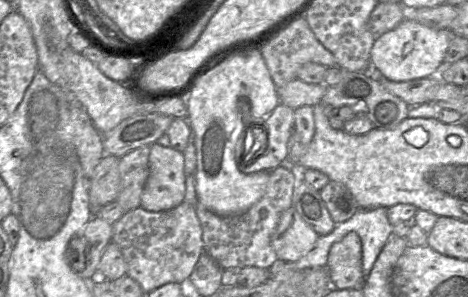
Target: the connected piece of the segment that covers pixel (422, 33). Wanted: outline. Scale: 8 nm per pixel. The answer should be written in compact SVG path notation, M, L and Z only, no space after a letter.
M405 18L394 29L376 37L370 52L371 66L395 82L437 76L444 67L444 56L452 35L449 30L430 28Z

